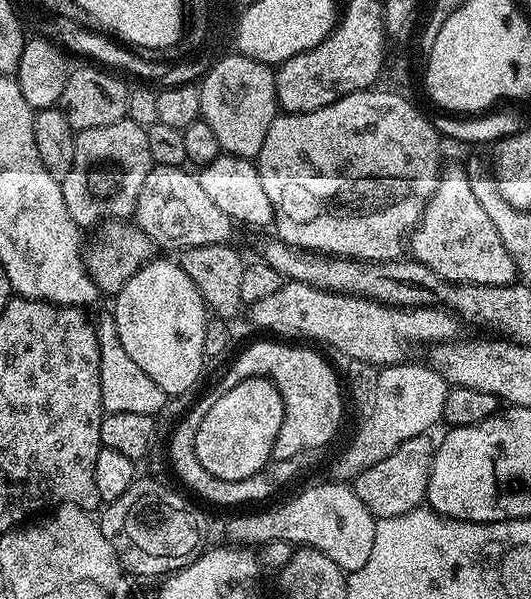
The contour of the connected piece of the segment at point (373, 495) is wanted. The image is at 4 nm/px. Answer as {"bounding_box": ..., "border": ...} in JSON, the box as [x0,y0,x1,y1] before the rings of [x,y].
{"bounding_box":[353,435,436,520],"border":[[[427,435],[413,437],[399,446],[389,457],[385,457],[385,461],[377,461],[377,465],[355,476],[353,486],[357,497],[364,502],[376,520],[409,513],[426,500],[429,473],[433,469],[436,449],[436,444],[430,443],[429,440]]]}

